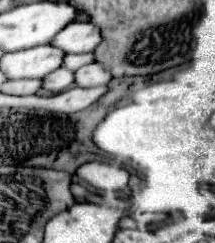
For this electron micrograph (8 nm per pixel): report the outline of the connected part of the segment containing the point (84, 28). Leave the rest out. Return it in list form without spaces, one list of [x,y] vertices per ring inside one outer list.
[[[73,21],[59,31],[51,45],[65,53],[89,53],[101,43],[101,29],[91,21]]]

